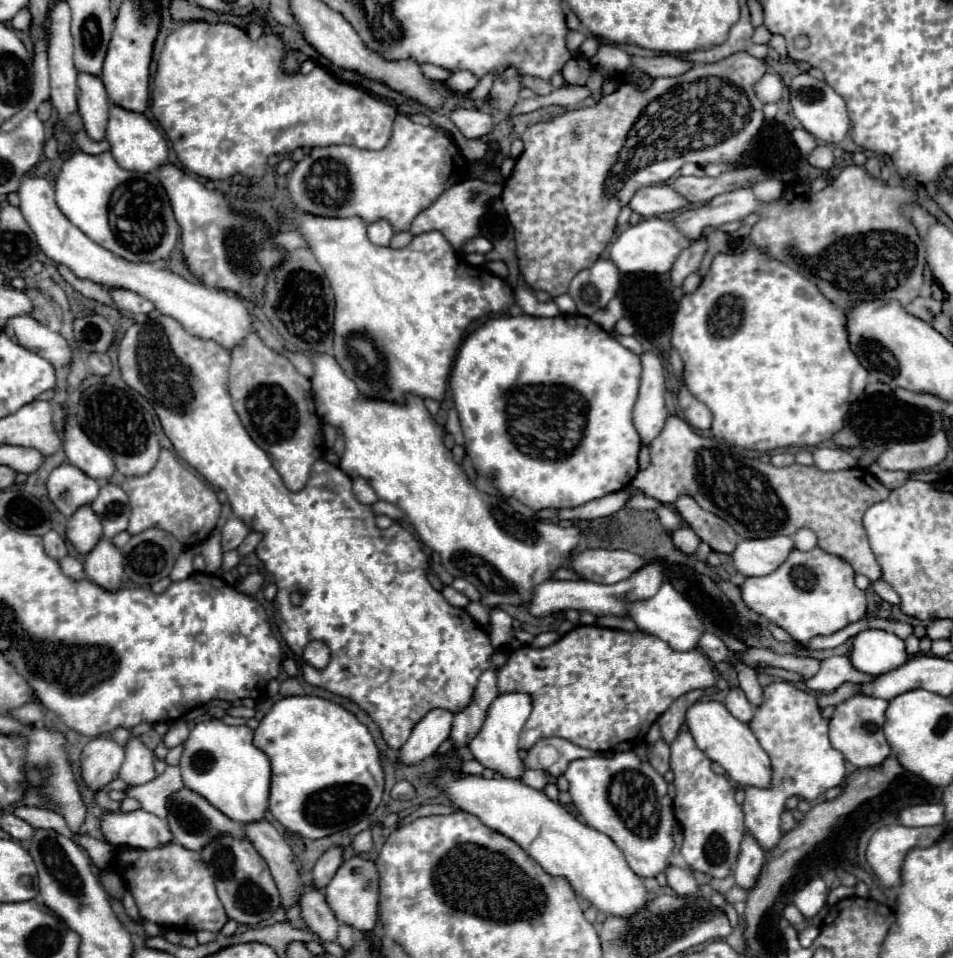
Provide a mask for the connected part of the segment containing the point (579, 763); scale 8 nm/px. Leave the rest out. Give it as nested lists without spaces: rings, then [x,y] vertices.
[[[616,752],[614,758],[574,760],[564,776],[570,782],[570,798],[584,822],[610,836],[638,876],[652,878],[666,870],[674,848],[674,812],[664,778],[648,762],[640,760],[634,752]]]

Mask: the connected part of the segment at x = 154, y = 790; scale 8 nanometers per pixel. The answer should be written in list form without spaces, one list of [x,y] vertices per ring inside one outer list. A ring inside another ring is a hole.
[[[166,766],[164,774],[154,778],[154,782],[142,784],[142,786],[128,786],[124,794],[128,798],[134,798],[144,812],[156,814],[158,818],[168,816],[168,800],[174,792],[182,790],[182,776],[178,766]]]

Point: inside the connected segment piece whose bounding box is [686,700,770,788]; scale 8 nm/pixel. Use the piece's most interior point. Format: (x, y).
(724, 739)

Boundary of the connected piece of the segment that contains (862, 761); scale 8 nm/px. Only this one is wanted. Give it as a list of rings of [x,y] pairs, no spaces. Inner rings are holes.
[[[852,696],[850,700],[836,706],[834,716],[830,718],[830,742],[856,768],[880,766],[890,756],[890,746],[882,732],[886,708],[888,708],[886,700],[866,696]]]

